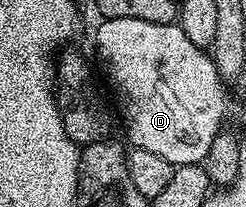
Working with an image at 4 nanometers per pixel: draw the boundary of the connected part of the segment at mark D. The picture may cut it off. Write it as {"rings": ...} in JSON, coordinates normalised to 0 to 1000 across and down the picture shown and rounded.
{"rings":[[[492,82],[488,92],[419,92],[407,116],[386,150],[386,227],[402,242],[402,285],[419,300],[419,324],[435,338],[435,362],[451,377],[451,401],[467,415],[488,488],[500,493],[500,575],[516,589],[516,652],[533,667],[537,691],[528,705],[573,729],[638,739],[638,758],[671,758],[671,778],[707,787],[715,807],[772,787],[821,792],[850,739],[850,710],[911,628],[907,570],[923,556],[927,425],[890,377],[882,314],[858,290],[854,261],[829,232],[785,217],[785,198],[768,198],[768,179],[752,179],[724,106],[687,121],[622,121],[622,101],[557,101],[541,82]]]}

